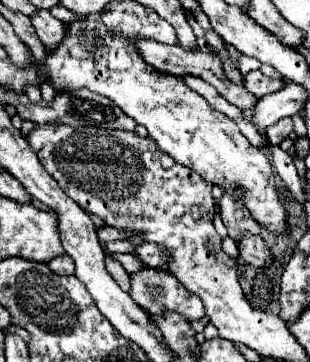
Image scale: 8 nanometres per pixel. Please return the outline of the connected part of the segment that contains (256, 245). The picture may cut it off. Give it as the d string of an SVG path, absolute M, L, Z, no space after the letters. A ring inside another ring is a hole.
M246 234L246 238L242 238L242 242L238 242L238 252L240 252L242 260L246 260L248 264L258 266L258 268L264 268L272 260L264 240L258 234Z

